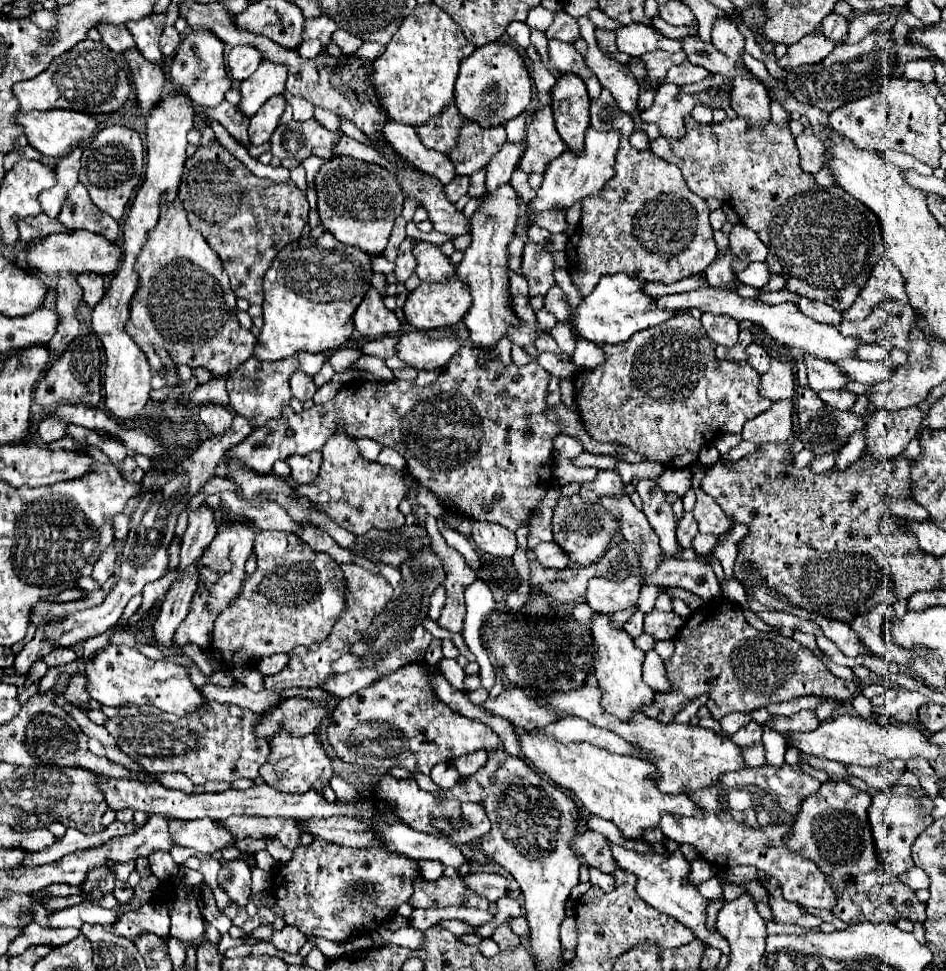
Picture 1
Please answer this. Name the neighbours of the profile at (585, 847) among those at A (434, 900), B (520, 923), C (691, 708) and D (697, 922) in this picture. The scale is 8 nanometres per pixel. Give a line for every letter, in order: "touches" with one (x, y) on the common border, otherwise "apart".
A: apart
B: apart
C: apart
D: touches (609, 854)

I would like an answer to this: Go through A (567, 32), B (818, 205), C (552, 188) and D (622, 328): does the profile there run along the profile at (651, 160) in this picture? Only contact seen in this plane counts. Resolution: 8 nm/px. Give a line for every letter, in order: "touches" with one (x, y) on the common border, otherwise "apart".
A: apart
B: touches (680, 172)
C: touches (615, 156)
D: touches (613, 274)

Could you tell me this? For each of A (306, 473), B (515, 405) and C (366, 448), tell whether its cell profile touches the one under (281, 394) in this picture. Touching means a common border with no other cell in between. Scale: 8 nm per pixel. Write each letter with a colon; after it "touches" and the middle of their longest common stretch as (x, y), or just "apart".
A: apart
B: touches (273, 418)
C: apart

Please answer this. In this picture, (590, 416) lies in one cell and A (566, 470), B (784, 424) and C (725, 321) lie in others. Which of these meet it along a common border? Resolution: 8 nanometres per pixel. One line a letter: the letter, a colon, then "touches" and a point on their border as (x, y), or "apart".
A: apart
B: touches (755, 416)
C: touches (706, 333)

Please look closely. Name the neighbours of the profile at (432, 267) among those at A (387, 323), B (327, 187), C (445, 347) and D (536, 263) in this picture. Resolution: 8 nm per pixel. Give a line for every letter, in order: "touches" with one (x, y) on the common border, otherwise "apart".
A: apart
B: apart
C: apart
D: apart

